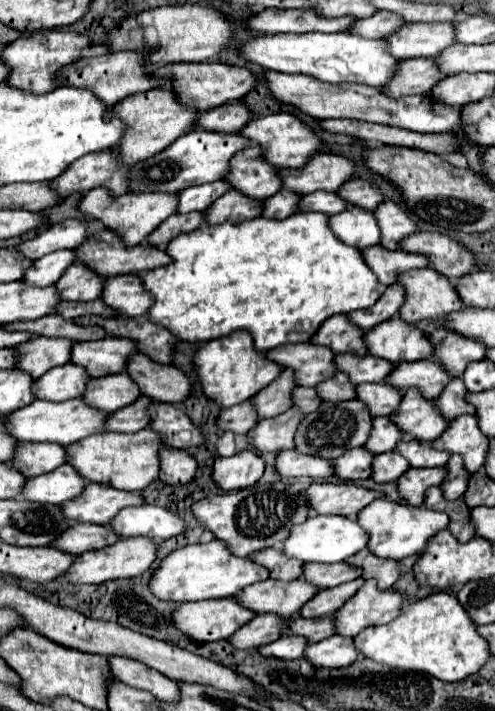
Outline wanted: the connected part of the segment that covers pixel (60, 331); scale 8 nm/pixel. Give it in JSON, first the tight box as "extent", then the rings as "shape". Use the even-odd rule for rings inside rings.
{"extent":[2,314,106,342],"shape":[[[48,314],[38,320],[22,320],[22,322],[10,322],[2,326],[4,330],[22,330],[30,332],[34,336],[46,336],[46,338],[68,338],[72,342],[82,342],[82,340],[98,340],[104,338],[106,332],[100,326],[78,326],[74,320],[64,320],[58,314]]]}

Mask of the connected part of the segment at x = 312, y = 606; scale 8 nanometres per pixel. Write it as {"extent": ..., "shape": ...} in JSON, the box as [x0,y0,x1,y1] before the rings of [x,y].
{"extent":[300,578,364,618],"shape":[[[356,578],[352,582],[344,582],[344,584],[334,586],[334,588],[318,590],[316,596],[304,604],[304,608],[300,610],[300,616],[302,618],[320,618],[320,616],[334,614],[350,596],[354,596],[354,592],[362,584],[364,584],[364,580]]]}

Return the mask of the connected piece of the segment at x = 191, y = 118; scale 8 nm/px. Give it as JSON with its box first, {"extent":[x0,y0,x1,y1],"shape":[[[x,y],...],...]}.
{"extent":[110,88,198,166],"shape":[[[162,88],[148,90],[146,94],[140,92],[128,96],[122,102],[114,104],[110,114],[118,116],[126,124],[126,132],[122,134],[122,140],[114,146],[114,152],[122,152],[122,164],[126,166],[136,164],[138,160],[146,160],[168,148],[178,136],[188,132],[198,118],[196,110],[178,104],[172,90],[162,90]]]}

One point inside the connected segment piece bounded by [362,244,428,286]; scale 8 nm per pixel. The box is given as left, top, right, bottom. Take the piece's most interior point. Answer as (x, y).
(387, 265)

